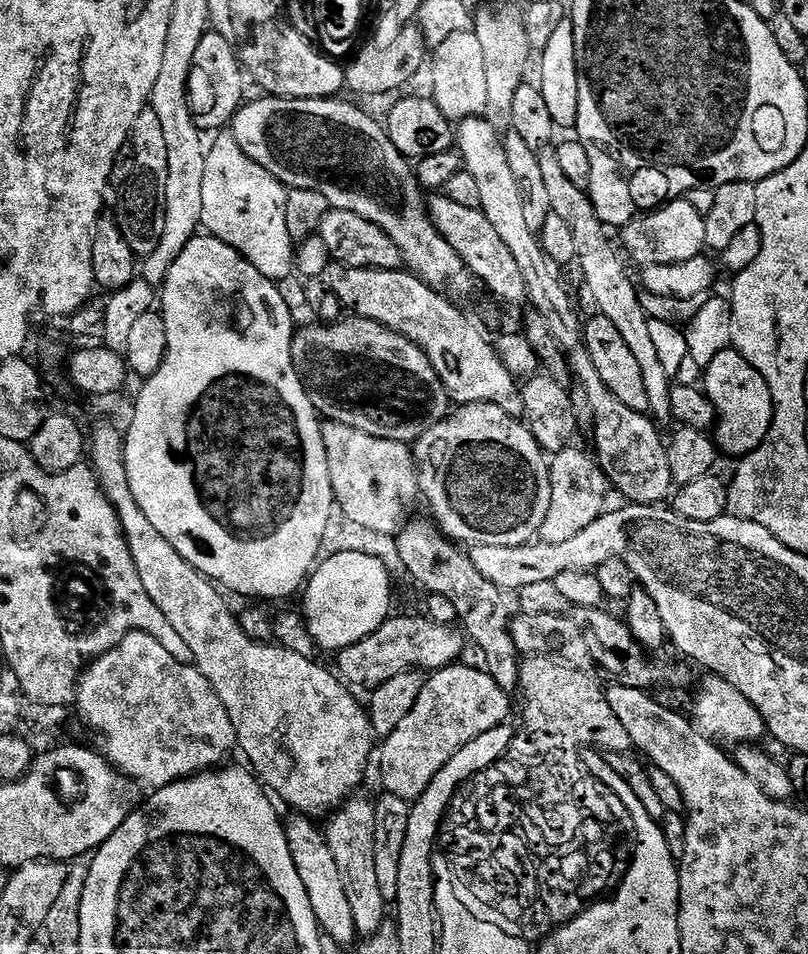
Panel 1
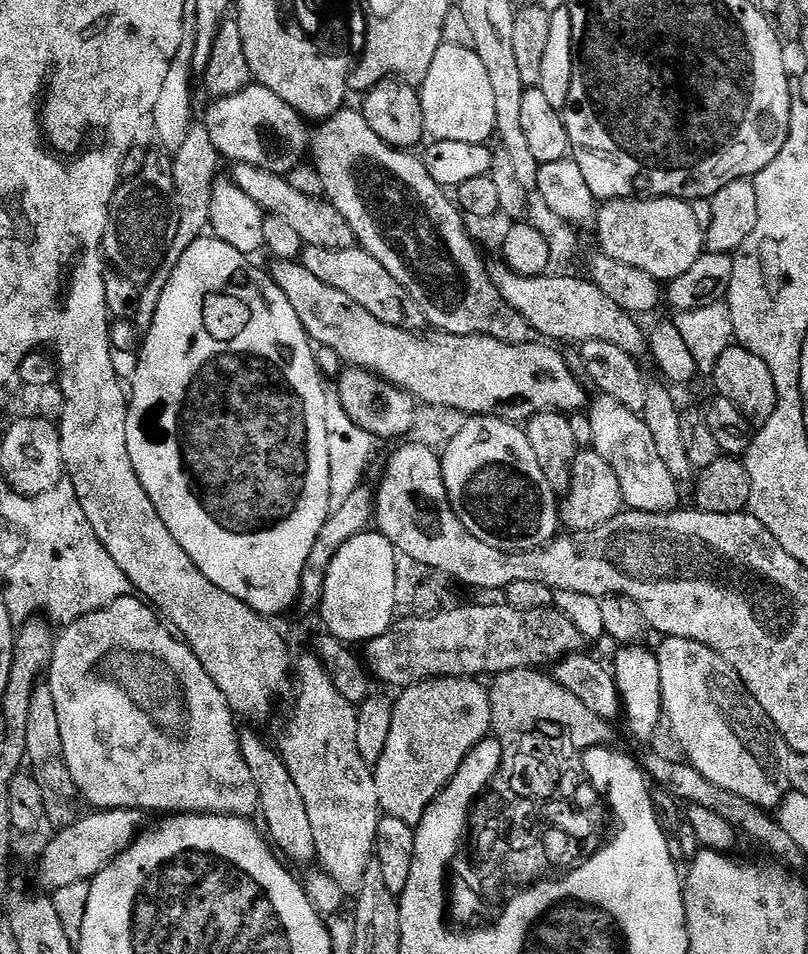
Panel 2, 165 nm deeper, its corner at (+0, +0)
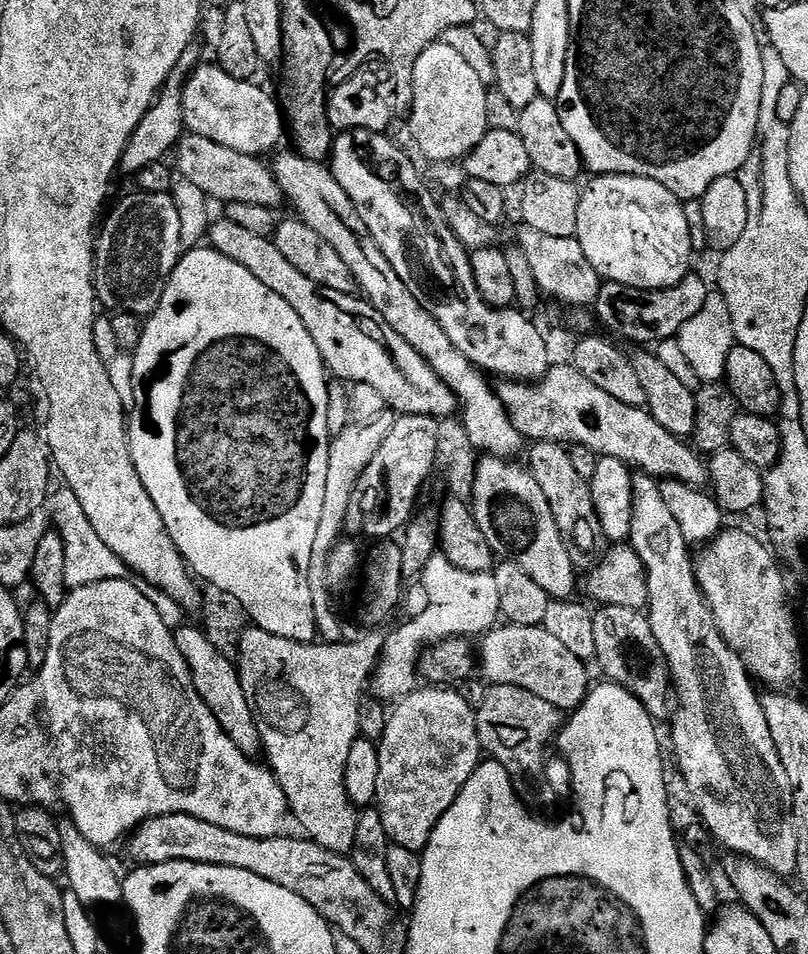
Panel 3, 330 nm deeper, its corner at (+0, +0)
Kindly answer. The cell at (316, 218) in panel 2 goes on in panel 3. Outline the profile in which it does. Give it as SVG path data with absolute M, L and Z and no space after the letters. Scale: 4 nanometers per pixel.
M191 134L181 139L175 149L175 156L179 175L198 186L209 201L220 200L221 205L246 202L250 206L266 206L273 210L285 203L284 194L271 167L267 163L263 164L265 161L259 156L238 154L238 150L230 150L230 146L218 146L218 142L210 142L210 138Z

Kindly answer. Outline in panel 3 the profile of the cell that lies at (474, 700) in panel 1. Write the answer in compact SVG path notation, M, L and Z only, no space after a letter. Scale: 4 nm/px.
M448 686L417 687L391 709L386 730L378 740L378 786L374 804L380 810L389 841L411 852L423 853L430 842L430 834L434 834L434 826L438 826L442 814L454 806L454 798L458 798L462 786L470 782L470 774L474 774L482 759L476 708L456 691L460 690Z

